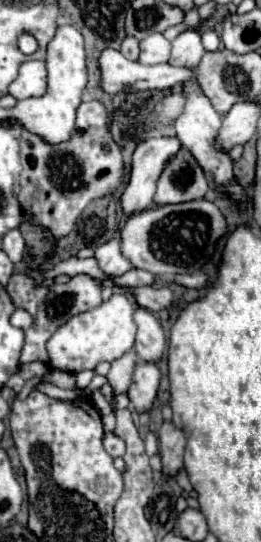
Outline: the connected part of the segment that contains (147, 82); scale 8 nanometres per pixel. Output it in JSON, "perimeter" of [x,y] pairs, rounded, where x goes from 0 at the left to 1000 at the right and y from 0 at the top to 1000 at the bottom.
{"perimeter":[[[398,92],[383,103],[391,129],[391,162],[414,173],[444,173],[483,159],[513,166],[644,166],[667,159],[720,155],[743,140],[736,125],[659,122],[659,118],[598,118],[552,122],[529,114],[483,111],[452,92]]]}

